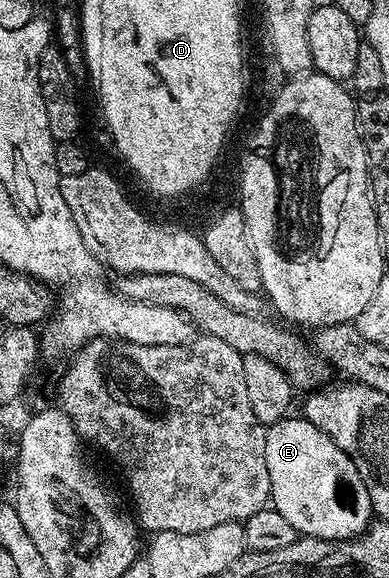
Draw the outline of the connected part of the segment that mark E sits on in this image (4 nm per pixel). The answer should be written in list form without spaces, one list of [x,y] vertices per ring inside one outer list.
[[[289,415],[267,426],[266,471],[270,471],[271,508],[294,523],[297,534],[346,541],[373,524],[366,483],[347,455],[303,415]]]

